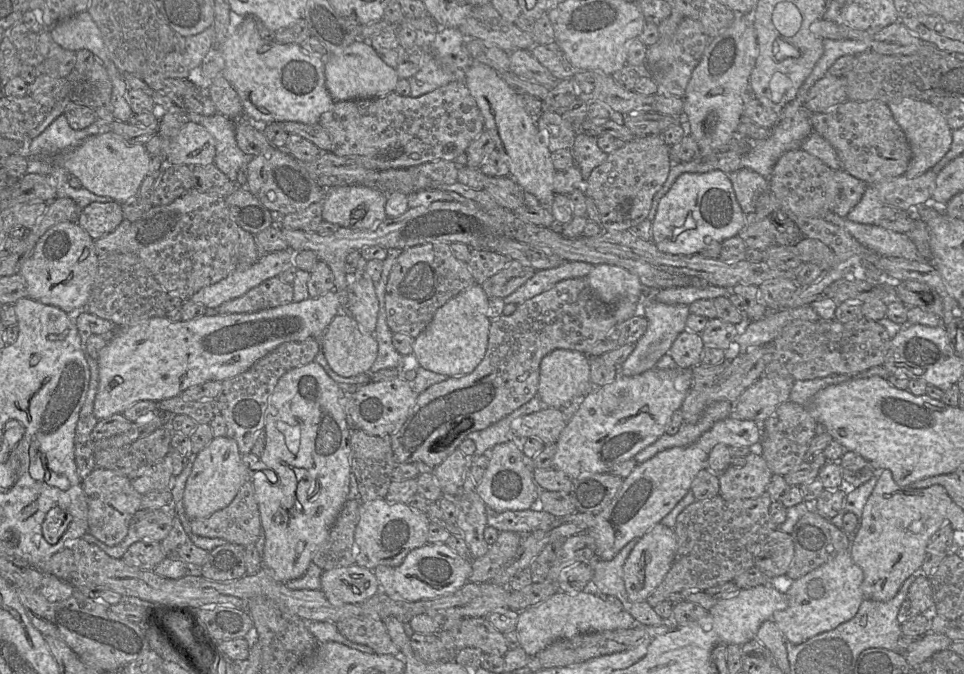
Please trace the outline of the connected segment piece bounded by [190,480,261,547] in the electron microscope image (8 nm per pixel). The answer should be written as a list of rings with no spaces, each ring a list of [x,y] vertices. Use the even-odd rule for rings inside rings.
[[[252,481],[241,486],[227,507],[207,518],[191,520],[190,528],[201,537],[222,538],[245,547],[255,545],[261,533],[261,519]]]

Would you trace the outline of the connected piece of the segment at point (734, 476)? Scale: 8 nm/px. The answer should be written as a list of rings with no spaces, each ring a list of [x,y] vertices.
[[[752,449],[743,467],[729,466],[719,474],[719,496],[727,501],[753,499],[767,492],[773,475],[763,455]]]

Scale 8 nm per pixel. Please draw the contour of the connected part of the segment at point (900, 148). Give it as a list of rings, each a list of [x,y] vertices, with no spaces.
[[[847,99],[826,112],[812,113],[810,122],[813,131],[834,147],[842,169],[867,185],[905,174],[912,156],[911,149],[886,102]]]

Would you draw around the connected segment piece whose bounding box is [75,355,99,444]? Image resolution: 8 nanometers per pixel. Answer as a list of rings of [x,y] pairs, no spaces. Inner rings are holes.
[[[86,355],[89,365],[90,380],[85,402],[79,412],[79,418],[76,424],[75,439],[76,443],[89,444],[91,441],[91,432],[98,422],[94,415],[94,403],[98,392],[99,384],[99,365],[96,359]]]

